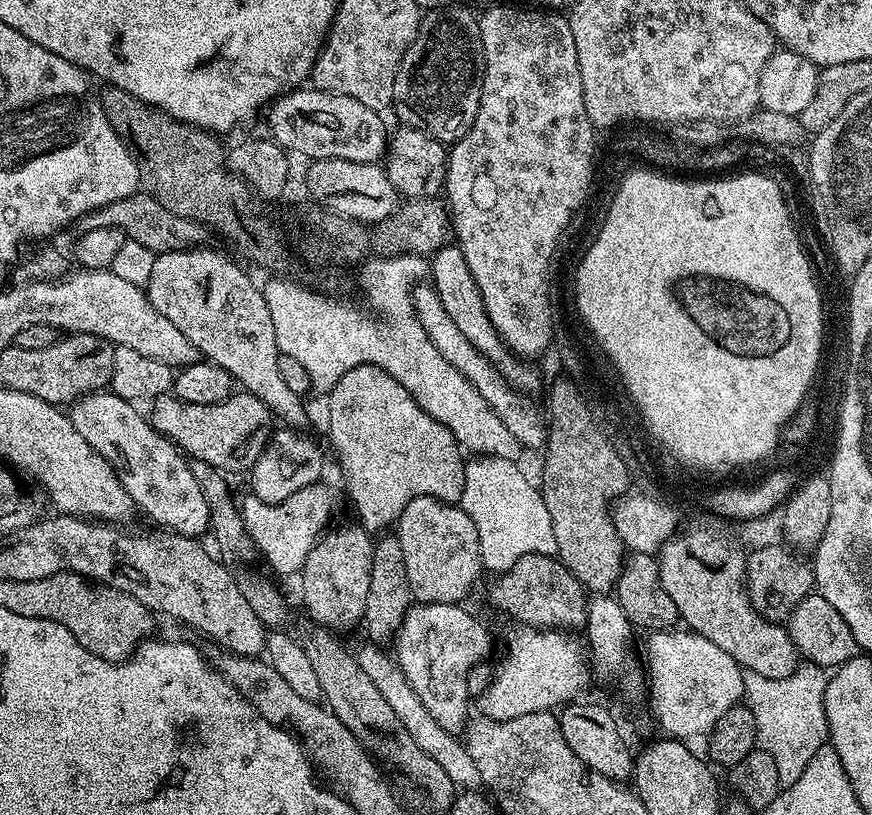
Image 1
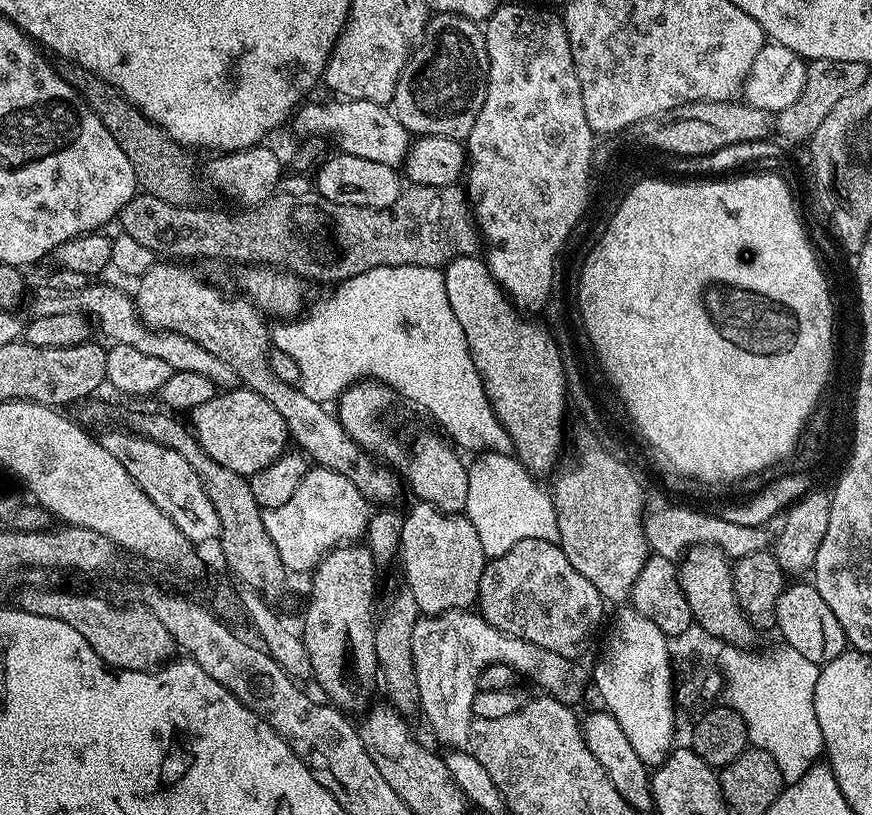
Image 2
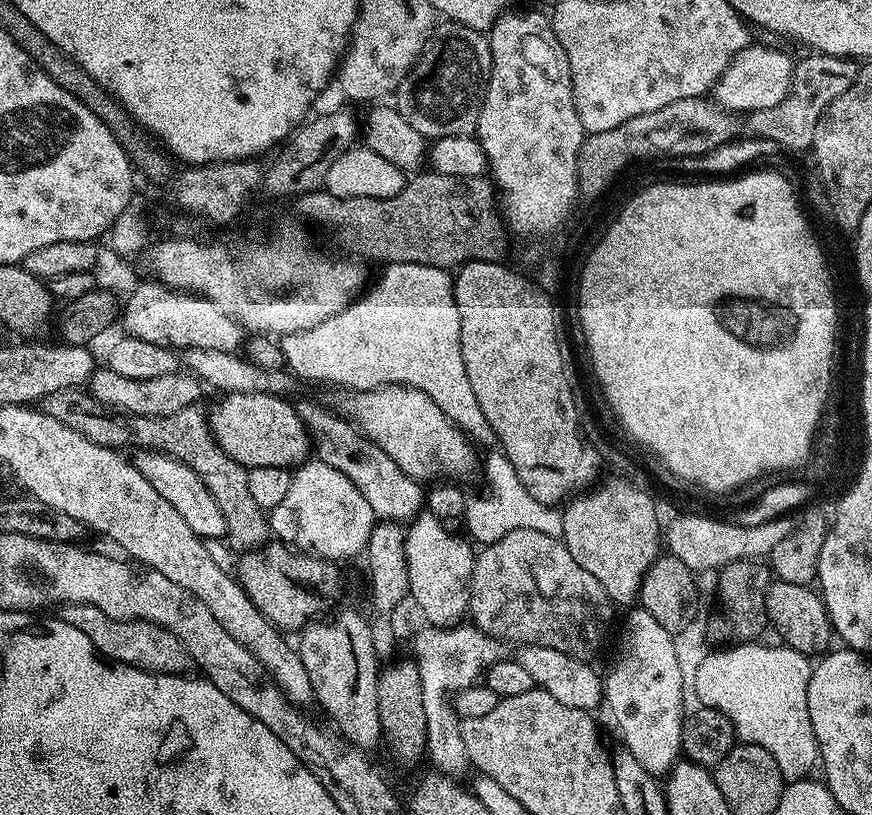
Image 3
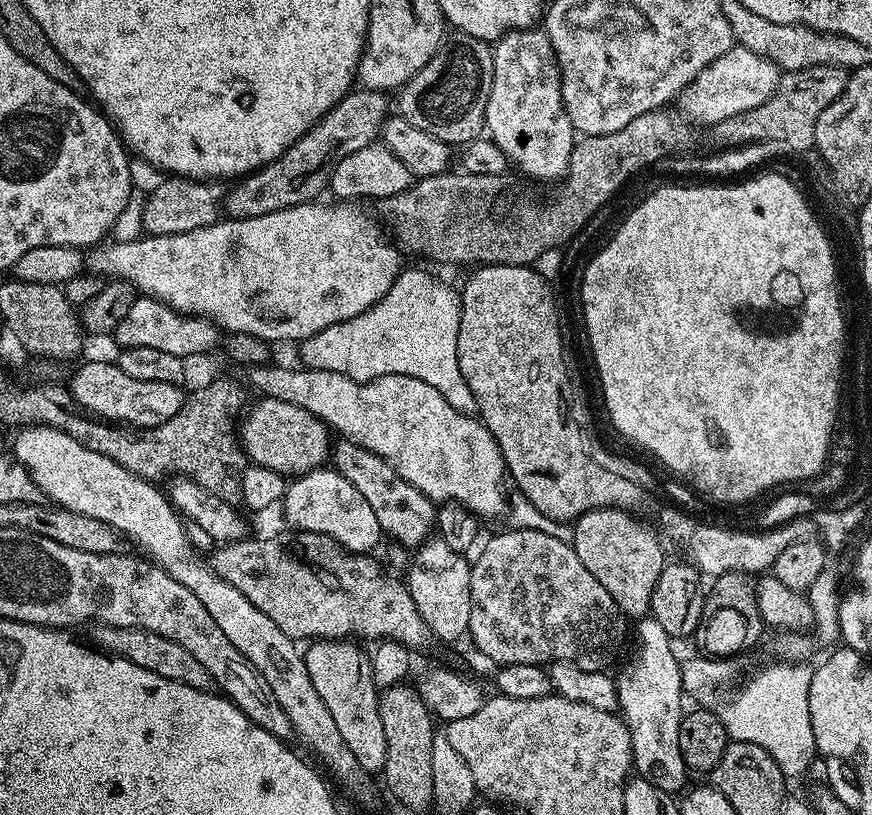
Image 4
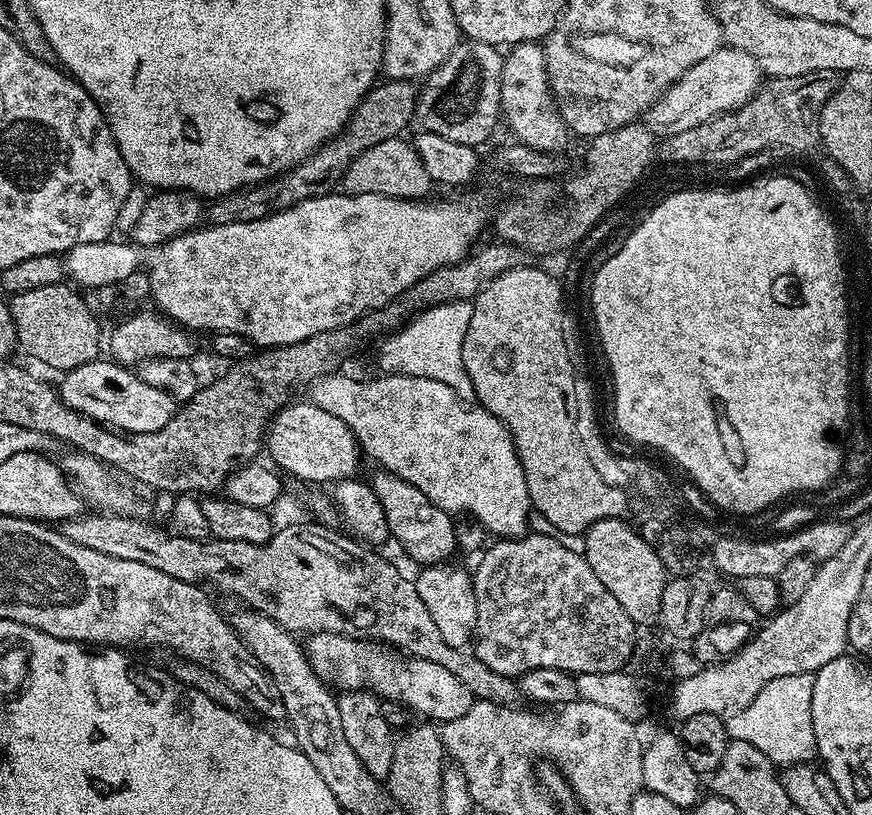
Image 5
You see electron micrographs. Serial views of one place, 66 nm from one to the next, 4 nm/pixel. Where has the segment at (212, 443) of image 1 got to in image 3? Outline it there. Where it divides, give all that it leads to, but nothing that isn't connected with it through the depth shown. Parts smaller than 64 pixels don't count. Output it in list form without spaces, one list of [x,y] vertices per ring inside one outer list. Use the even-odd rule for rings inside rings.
[[[229,392],[219,397],[220,404],[216,404],[207,413],[208,431],[212,433],[212,439],[216,444],[244,468],[249,470],[254,468],[265,468],[274,466],[275,468],[291,469],[299,466],[309,459],[310,437],[306,426],[298,418],[295,407],[282,396],[271,396],[265,392],[255,392],[254,394],[234,394]]]

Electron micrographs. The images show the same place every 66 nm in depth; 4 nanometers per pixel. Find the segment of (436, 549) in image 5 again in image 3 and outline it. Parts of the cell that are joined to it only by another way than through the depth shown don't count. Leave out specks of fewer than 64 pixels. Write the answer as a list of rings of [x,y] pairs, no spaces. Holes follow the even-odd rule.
[[[312,400],[295,401],[294,407],[298,418],[306,426],[315,459],[341,471],[354,482],[359,493],[370,502],[377,521],[411,522],[420,515],[426,504],[425,489],[408,477],[406,470],[402,470],[402,466],[398,466],[398,462],[394,462],[382,446],[370,442],[370,438],[366,438],[352,421],[344,419],[331,407],[323,408]]]

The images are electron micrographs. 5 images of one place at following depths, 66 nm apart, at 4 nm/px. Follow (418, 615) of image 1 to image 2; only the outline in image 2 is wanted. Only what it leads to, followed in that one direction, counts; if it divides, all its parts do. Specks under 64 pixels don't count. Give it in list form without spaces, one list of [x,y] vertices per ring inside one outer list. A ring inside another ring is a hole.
[[[472,610],[421,615],[412,634],[412,658],[420,695],[419,711],[424,712],[433,734],[452,750],[467,749],[476,683],[486,666],[509,664],[513,673],[529,676],[540,690],[569,706],[584,696],[586,672],[575,664],[575,659],[498,630]]]

